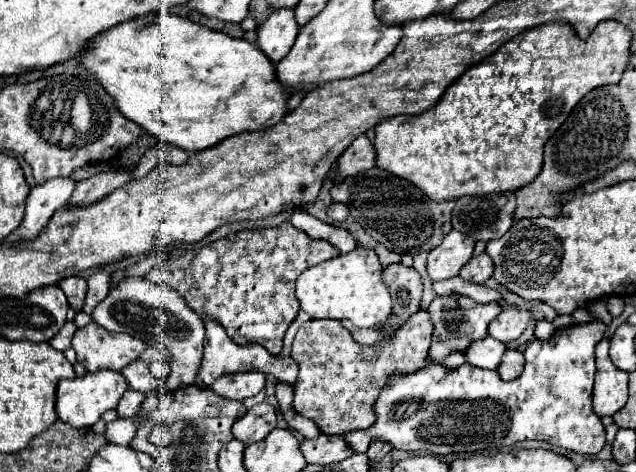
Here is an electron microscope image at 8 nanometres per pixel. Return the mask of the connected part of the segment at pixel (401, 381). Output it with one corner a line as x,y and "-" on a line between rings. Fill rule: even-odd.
588,321
580,325
570,325
558,329
550,341
534,339
524,351
526,367
524,373
516,381
504,381
496,371
476,369
472,365
462,365
458,369
448,369
444,365
428,365
414,373
394,373
380,397
374,403
376,423
368,429
359,429
340,435
345,441
354,445
356,453
366,453
372,439
386,441
392,449
398,451
418,451
432,455
448,455
448,453
474,453
484,449
500,449
506,445
514,445
518,441
546,441
552,445
560,445
568,451
582,455
596,455
604,443
606,433
600,417
592,409
592,389
594,389
594,349
602,341
606,325
602,321
-
458,403
472,403
472,413
458,413

